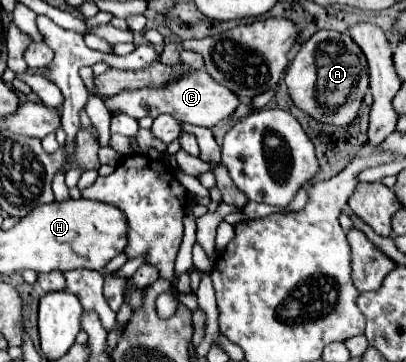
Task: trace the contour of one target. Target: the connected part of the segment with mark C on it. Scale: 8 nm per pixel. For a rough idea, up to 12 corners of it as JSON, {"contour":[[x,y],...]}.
{"contour":[[206,71],[104,99],[110,111],[142,119],[162,113],[214,127],[238,97]]}

